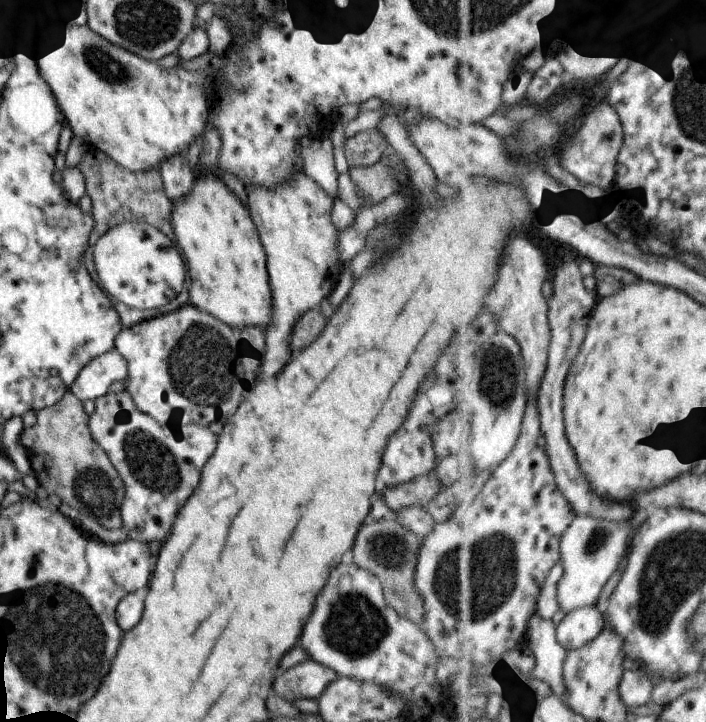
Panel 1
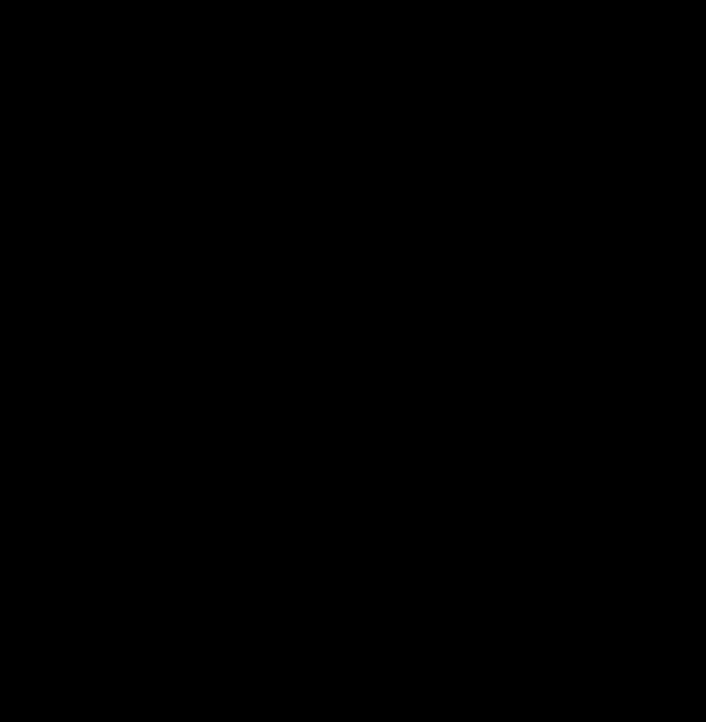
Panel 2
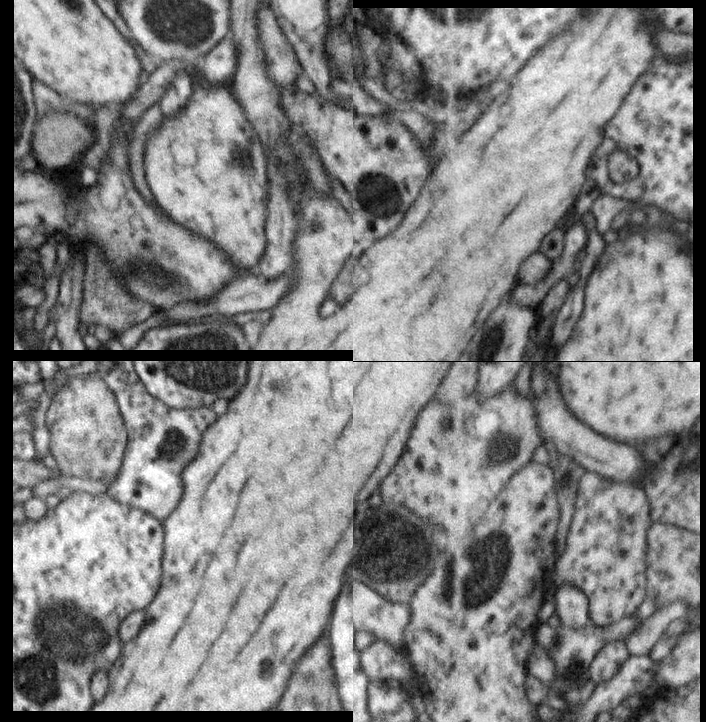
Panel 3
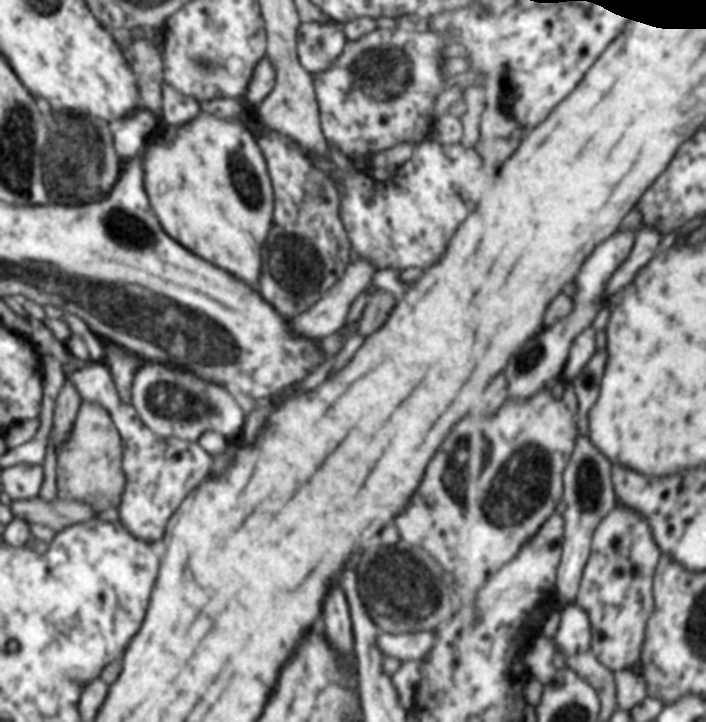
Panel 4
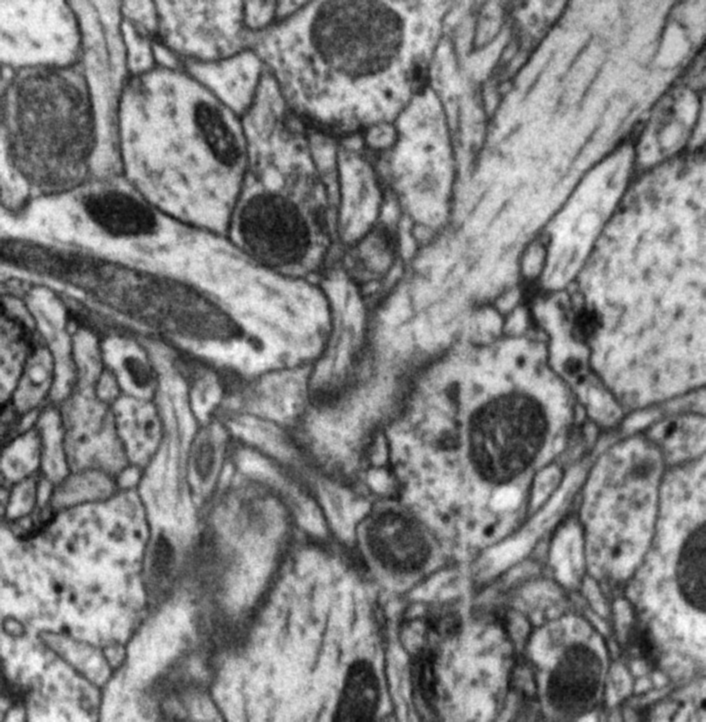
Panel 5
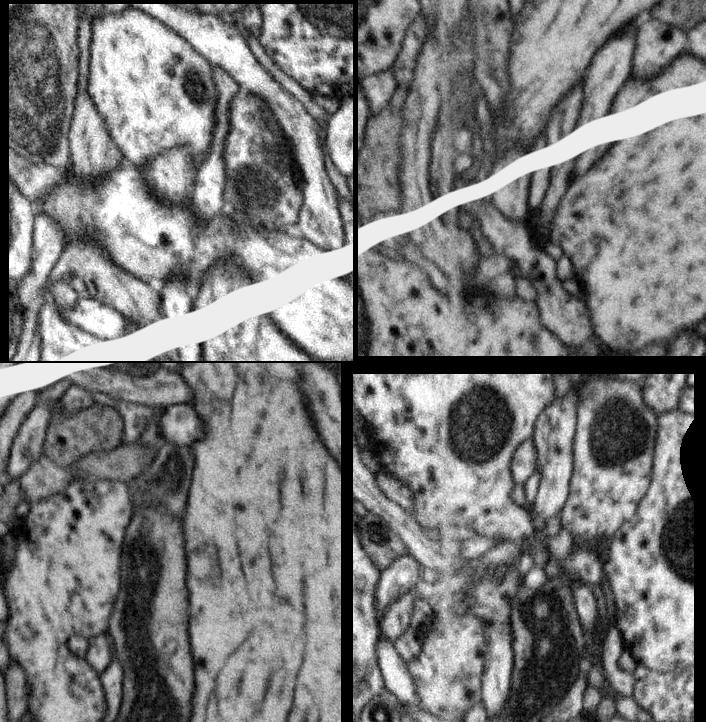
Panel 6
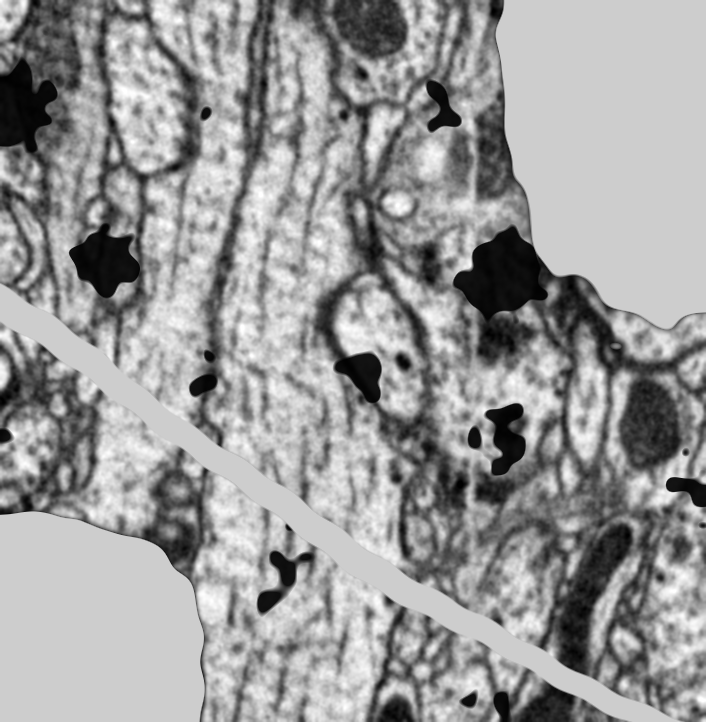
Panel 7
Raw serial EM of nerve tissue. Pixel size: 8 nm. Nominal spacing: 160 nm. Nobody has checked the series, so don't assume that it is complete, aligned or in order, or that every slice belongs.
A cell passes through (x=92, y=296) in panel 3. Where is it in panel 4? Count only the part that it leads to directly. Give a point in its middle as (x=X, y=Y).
(x=122, y=365)

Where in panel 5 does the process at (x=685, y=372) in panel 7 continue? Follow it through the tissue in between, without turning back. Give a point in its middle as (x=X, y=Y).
(x=685, y=437)

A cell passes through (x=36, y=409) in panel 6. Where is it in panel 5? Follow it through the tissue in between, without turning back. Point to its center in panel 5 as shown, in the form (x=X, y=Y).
(x=21, y=502)

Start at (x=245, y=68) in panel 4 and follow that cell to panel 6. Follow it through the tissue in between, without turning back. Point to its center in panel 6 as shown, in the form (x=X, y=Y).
(x=326, y=25)

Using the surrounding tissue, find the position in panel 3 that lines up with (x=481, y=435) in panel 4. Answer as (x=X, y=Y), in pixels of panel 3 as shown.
(x=463, y=391)

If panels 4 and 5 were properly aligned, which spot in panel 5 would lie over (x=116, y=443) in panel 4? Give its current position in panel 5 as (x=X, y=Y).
(x=106, y=416)

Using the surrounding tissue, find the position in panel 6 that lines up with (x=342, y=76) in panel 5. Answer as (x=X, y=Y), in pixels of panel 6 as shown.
(x=324, y=35)

